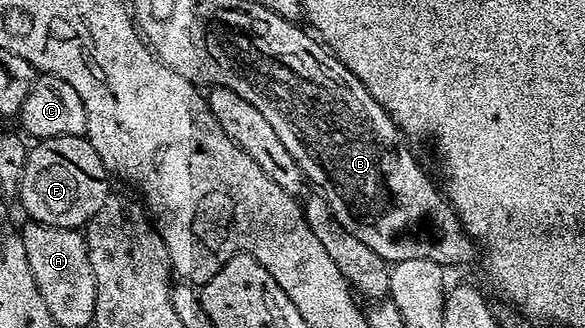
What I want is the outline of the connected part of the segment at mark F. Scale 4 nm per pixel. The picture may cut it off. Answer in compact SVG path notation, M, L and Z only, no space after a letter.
M52 136L46 140L37 140L34 145L29 148L27 166L23 166L23 178L16 194L16 199L21 200L22 210L29 215L26 217L34 224L84 229L92 216L111 199L111 177L99 154L95 154L95 146L91 146L91 142L85 136Z

